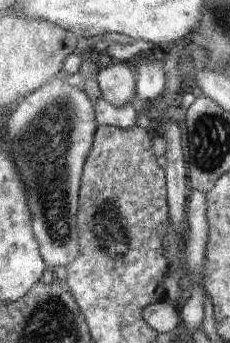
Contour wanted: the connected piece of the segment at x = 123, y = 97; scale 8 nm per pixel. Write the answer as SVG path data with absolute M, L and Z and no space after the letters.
M114 61L111 66L101 68L97 86L111 106L121 108L125 104L132 104L136 94L136 72L132 63Z

